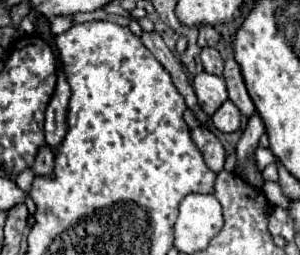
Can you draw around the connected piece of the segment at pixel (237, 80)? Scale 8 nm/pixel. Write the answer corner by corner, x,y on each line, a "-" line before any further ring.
233,57
225,59
225,69
223,69
223,79
225,79
225,85
227,85
227,93
229,93
229,99
239,107
239,111
245,115
245,117
251,117
255,113
255,105
245,89
245,81
243,81
243,75
241,75
241,69
237,65
237,61

